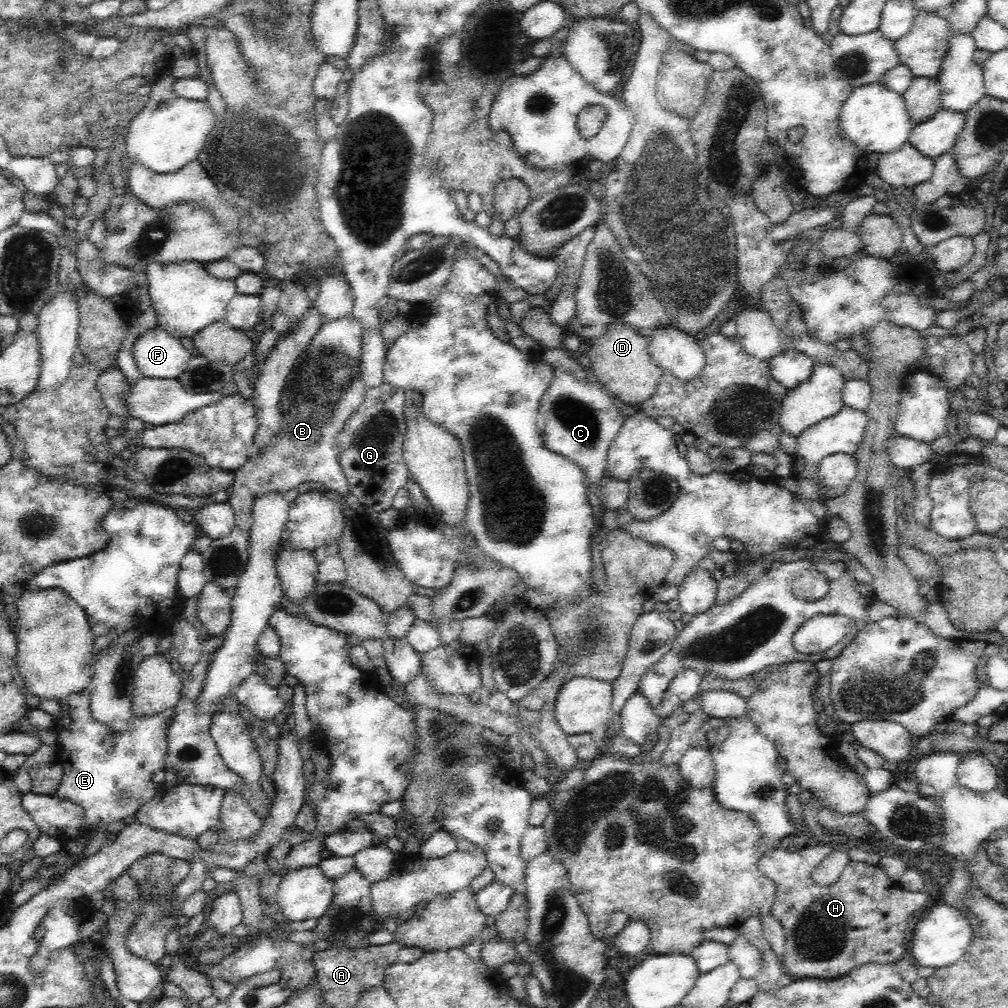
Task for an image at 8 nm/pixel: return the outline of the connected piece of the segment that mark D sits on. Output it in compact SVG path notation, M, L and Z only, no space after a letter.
M606 325L602 336L593 339L593 345L589 348L586 357L583 359L593 379L597 380L616 399L620 399L626 404L639 407L643 402L652 398L661 376L664 371L654 364L650 353L648 353L648 338L642 336L628 325Z

